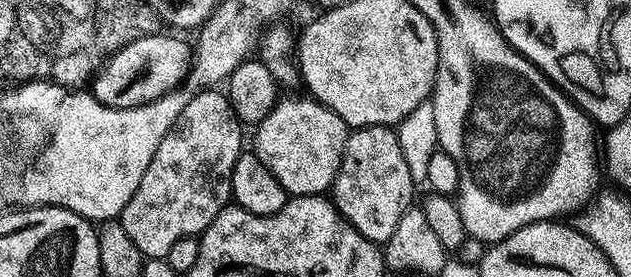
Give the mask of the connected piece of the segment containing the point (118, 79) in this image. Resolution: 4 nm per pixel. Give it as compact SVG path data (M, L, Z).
M137 35L116 52L111 53L101 68L93 74L92 95L99 103L116 109L146 105L180 86L189 71L190 60L190 42L180 41L177 37Z

